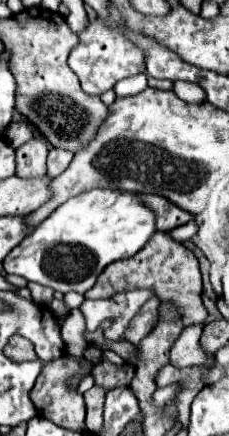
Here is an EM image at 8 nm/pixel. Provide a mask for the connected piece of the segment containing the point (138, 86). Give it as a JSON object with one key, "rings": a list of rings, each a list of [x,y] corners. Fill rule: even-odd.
{"rings":[[[139,74],[139,76],[131,76],[131,78],[117,82],[113,90],[117,96],[135,96],[135,94],[143,92],[145,88],[147,88],[147,76]]]}

